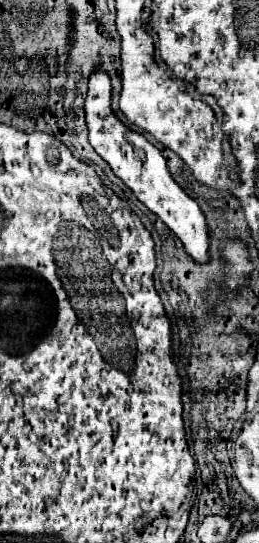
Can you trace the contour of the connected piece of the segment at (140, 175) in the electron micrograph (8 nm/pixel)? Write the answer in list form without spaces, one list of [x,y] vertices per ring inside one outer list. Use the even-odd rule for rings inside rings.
[[[96,71],[90,77],[88,83],[88,97],[84,103],[86,109],[86,123],[90,133],[90,145],[96,149],[96,153],[112,167],[112,171],[136,193],[136,197],[152,211],[156,213],[184,243],[186,253],[200,265],[210,263],[210,229],[206,225],[206,217],[200,211],[198,203],[172,179],[166,159],[162,153],[146,141],[140,133],[130,131],[126,125],[118,121],[110,107],[110,77],[102,71]]]

